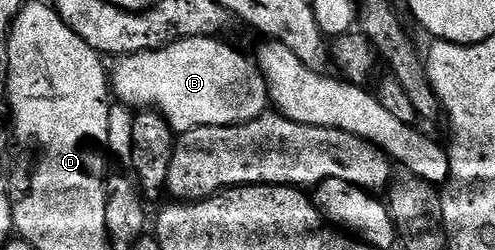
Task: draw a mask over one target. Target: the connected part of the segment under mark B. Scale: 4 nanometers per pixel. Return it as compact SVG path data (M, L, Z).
M194 36L164 48L122 57L109 76L118 103L131 110L160 112L179 134L194 128L244 124L264 115L269 97L258 63L221 41L213 36Z

